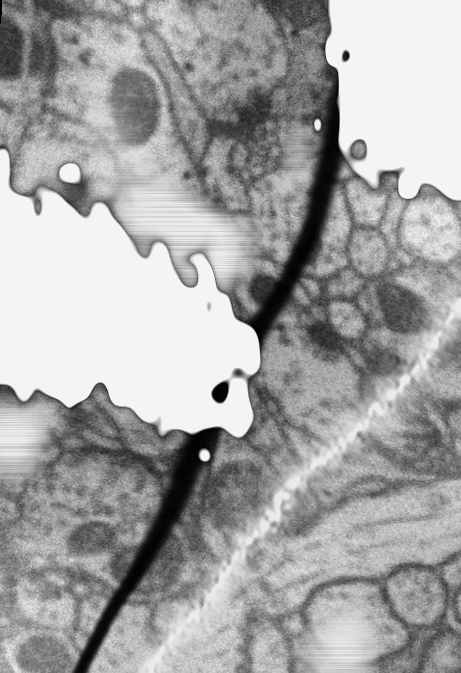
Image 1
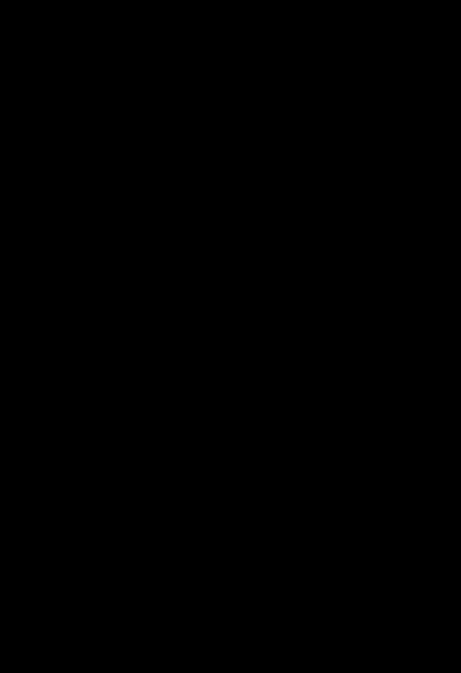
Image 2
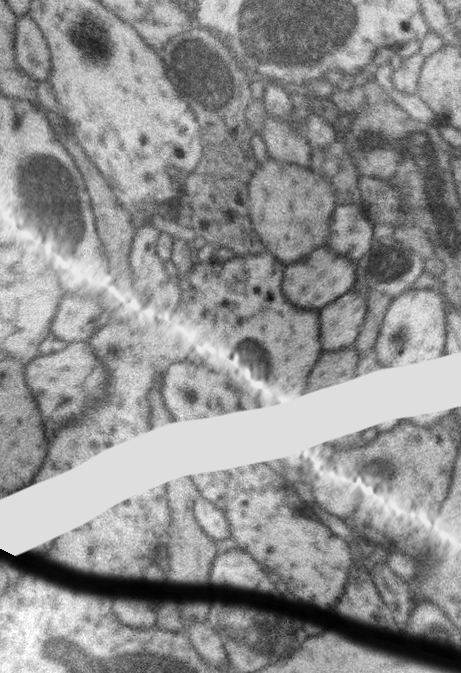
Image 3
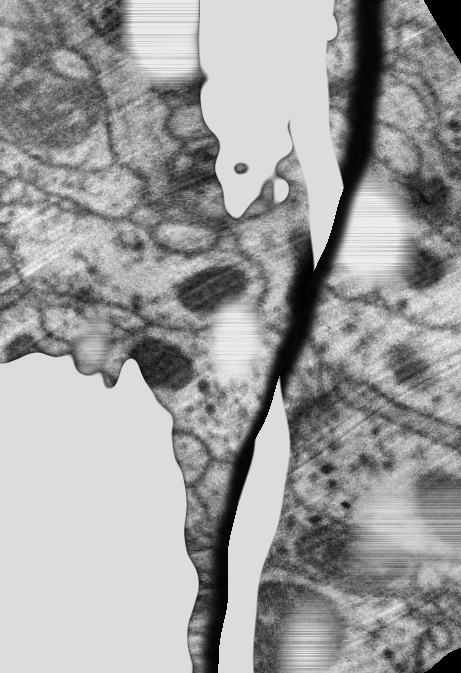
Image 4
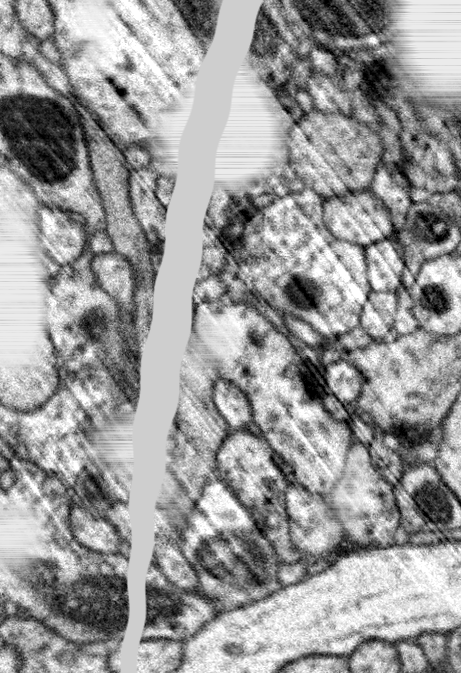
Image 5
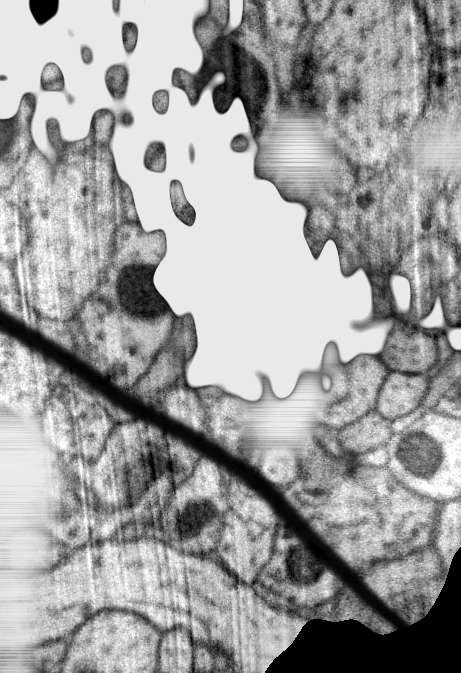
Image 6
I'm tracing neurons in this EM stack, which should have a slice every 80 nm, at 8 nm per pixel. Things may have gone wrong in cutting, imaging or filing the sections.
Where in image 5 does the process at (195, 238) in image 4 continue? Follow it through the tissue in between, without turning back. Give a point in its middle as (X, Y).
(232, 402)

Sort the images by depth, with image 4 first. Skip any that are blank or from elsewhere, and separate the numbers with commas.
4, 1, 3, 5, 6

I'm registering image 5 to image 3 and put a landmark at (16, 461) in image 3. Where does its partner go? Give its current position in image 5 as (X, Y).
(30, 390)

